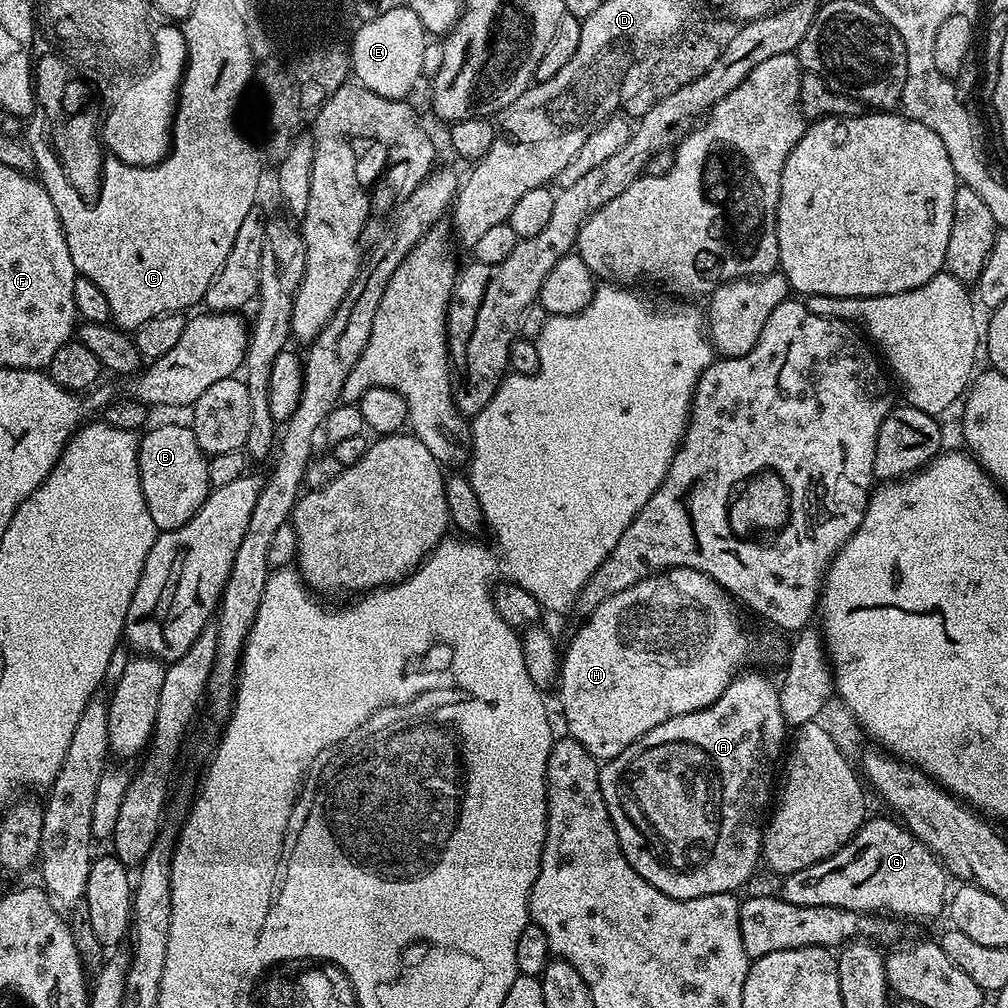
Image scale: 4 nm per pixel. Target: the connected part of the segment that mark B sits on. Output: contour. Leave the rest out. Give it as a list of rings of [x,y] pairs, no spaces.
[[[160,424],[139,437],[140,453],[138,470],[140,471],[142,494],[146,507],[154,520],[154,526],[160,532],[169,532],[180,528],[206,502],[210,491],[208,480],[209,457],[198,446],[191,427],[184,424]]]

